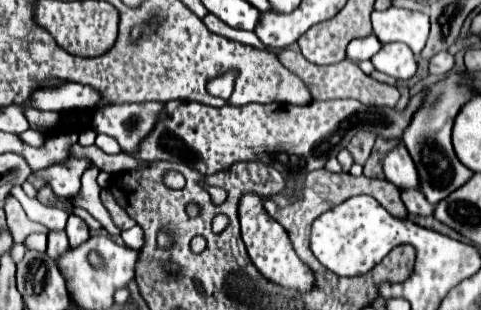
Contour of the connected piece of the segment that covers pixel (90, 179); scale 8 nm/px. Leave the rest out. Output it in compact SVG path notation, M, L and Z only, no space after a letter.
M90 165L90 169L86 169L86 173L82 175L82 197L74 199L72 205L78 205L78 207L84 207L86 211L90 211L90 215L94 219L98 219L102 223L102 227L110 233L110 235L120 235L120 229L112 223L110 219L110 213L104 209L102 201L100 201L100 187L96 183L96 177L98 177L100 169L96 165Z

